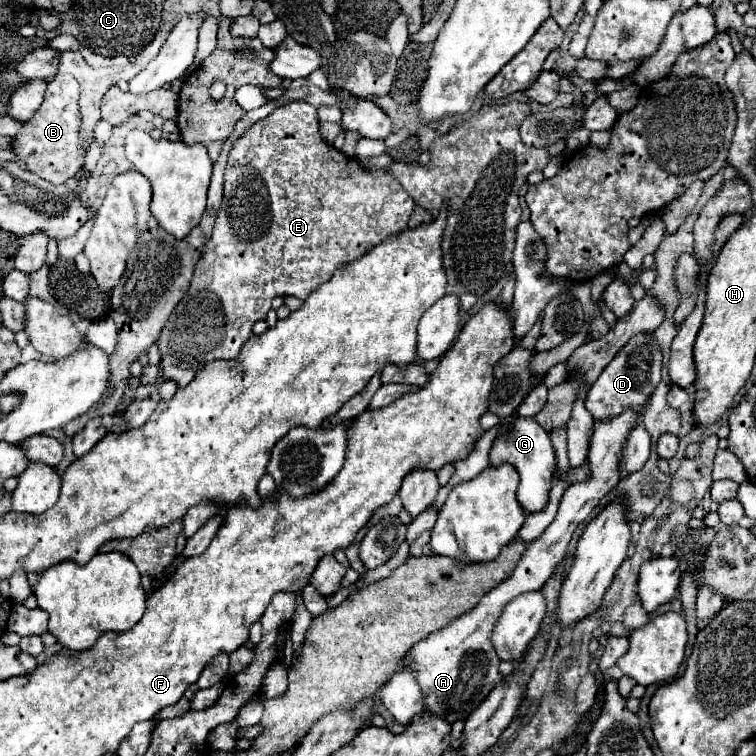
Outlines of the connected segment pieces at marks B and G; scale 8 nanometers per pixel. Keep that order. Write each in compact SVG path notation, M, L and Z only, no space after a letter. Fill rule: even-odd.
M59 73L47 83L45 99L37 113L25 123L13 141L15 157L21 157L29 171L51 183L65 183L85 165L85 149L81 147L81 113L79 113L79 83L67 73Z
M517 417L515 423L507 431L497 435L489 451L489 463L491 465L511 463L517 469L521 477L519 487L517 487L517 499L527 513L541 511L547 505L549 489L553 483L551 479L555 473L555 449L551 445L549 433L533 417Z

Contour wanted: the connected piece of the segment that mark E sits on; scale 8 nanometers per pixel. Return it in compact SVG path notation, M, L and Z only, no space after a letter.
M295 101L291 105L283 105L279 109L275 109L267 119L255 123L249 131L245 131L245 135L233 145L229 161L227 161L227 169L225 169L225 195L223 195L223 203L221 209L217 211L217 219L215 219L215 227L213 227L213 235L205 245L205 251L195 267L195 275L191 281L191 287L187 291L187 295L183 297L183 301L179 301L179 305L173 309L171 317L167 319L167 323L163 325L159 339L157 339L157 347L161 353L161 377L163 379L171 379L177 383L177 387L185 387L187 383L193 381L193 377L211 361L215 359L235 359L243 347L243 343L251 337L251 329L255 321L261 321L267 317L269 309L271 309L271 301L273 297L281 295L293 295L297 299L307 299L319 285L323 285L325 281L331 279L331 275L335 273L337 267L359 259L361 255L365 255L371 247L379 245L381 241L385 241L389 235L399 233L407 227L407 221L413 213L415 201L409 199L407 191L403 189L403 185L399 185L399 181L395 181L387 169L365 169L361 167L361 163L355 157L345 157L341 151L337 151L335 147L331 147L329 143L325 143L319 135L319 117L317 117L317 109L303 103L303 101Z

